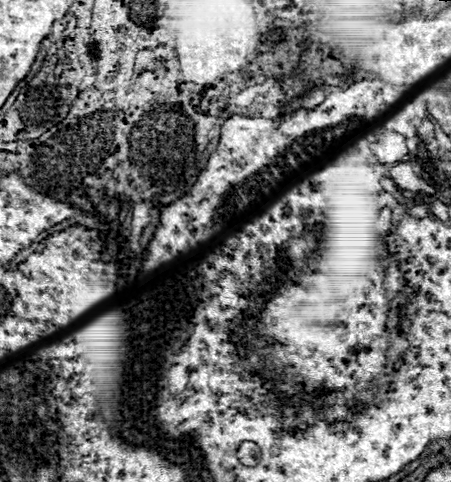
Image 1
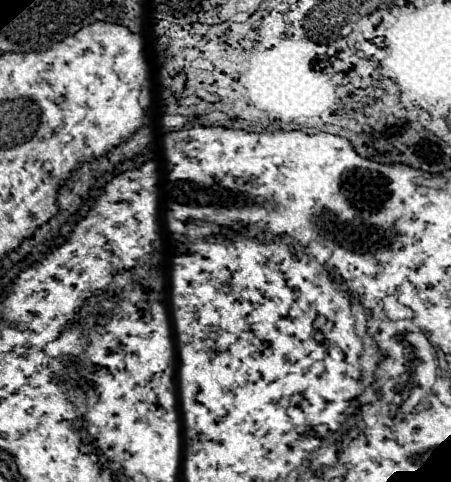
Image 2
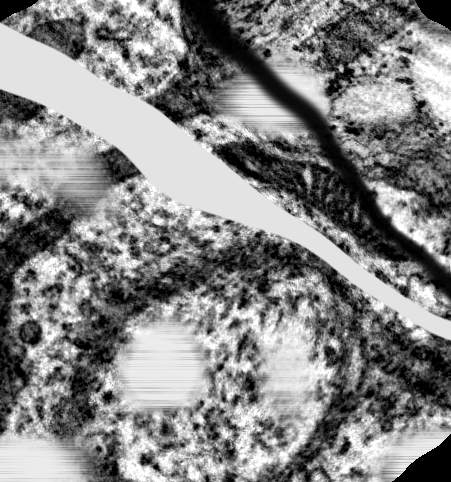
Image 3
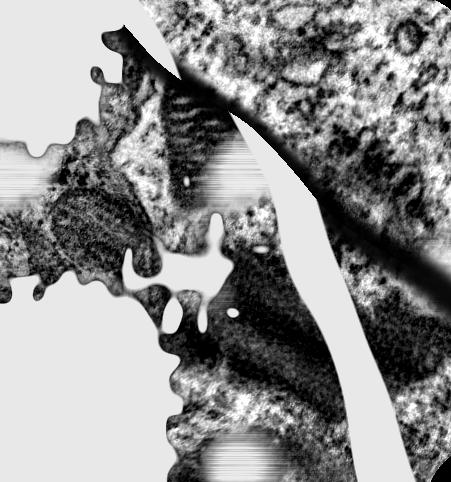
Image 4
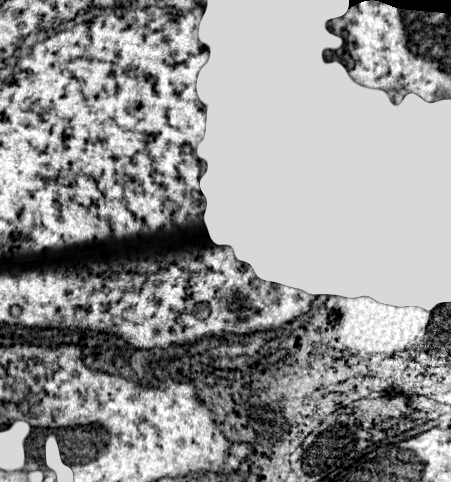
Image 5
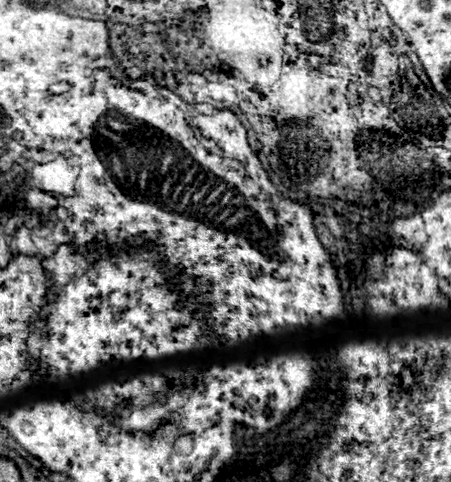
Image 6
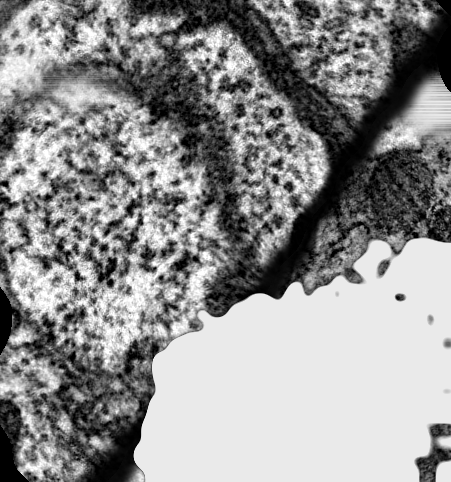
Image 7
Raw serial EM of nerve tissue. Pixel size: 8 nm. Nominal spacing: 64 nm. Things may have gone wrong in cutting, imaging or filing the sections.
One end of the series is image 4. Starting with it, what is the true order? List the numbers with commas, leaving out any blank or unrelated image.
4, 1, 6, 3, 7, 2, 5

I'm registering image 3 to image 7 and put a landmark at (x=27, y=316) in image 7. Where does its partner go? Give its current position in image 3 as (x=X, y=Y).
(x=294, y=475)

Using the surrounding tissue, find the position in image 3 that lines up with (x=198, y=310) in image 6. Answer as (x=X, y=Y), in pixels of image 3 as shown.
(x=219, y=289)

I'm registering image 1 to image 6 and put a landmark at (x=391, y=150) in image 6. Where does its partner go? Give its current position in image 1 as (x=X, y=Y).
(x=71, y=144)

